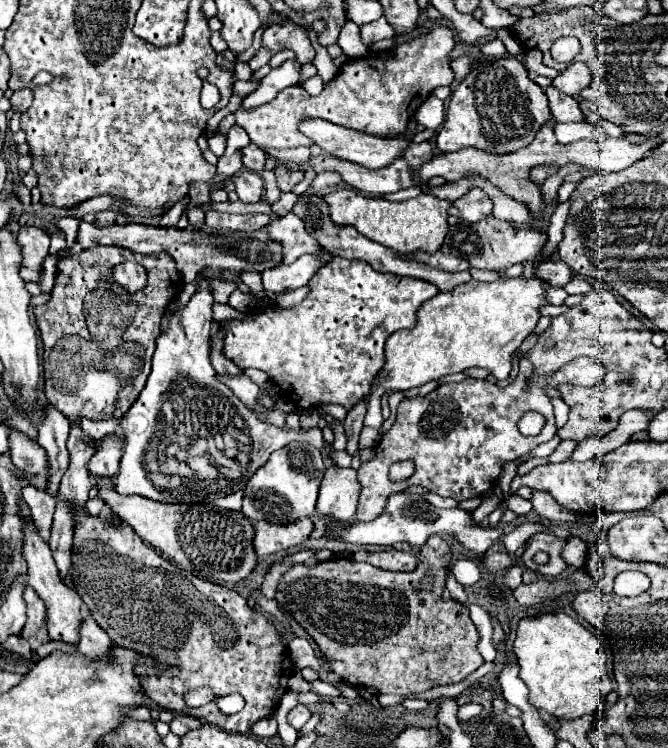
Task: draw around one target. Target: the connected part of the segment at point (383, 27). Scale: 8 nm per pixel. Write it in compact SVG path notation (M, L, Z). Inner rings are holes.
M384 16L378 18L378 20L374 20L374 22L370 22L370 24L360 26L360 34L362 34L362 42L366 46L370 46L372 42L378 42L378 40L384 40L384 38L394 38L396 36L394 28L388 24L388 20L384 20Z

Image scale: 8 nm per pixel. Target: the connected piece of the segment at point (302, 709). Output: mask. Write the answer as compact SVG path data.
M298 704L296 708L292 708L292 710L288 712L288 722L290 722L296 730L302 730L302 726L310 720L310 716L312 716L310 708L306 708L304 704Z

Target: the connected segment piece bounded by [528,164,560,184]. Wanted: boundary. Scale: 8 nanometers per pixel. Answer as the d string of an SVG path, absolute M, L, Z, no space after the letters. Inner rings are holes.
M552 164L552 166L536 166L536 168L530 168L530 180L532 182L536 182L536 184L542 184L548 176L552 176L552 174L556 174L560 168L556 166L556 164Z

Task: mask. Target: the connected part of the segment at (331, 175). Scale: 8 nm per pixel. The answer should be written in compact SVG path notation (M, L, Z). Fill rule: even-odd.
M320 172L316 178L314 178L314 182L312 182L312 186L310 186L310 194L318 194L318 190L320 188L326 188L326 186L334 186L334 184L340 184L342 182L342 176L338 174L338 172Z

